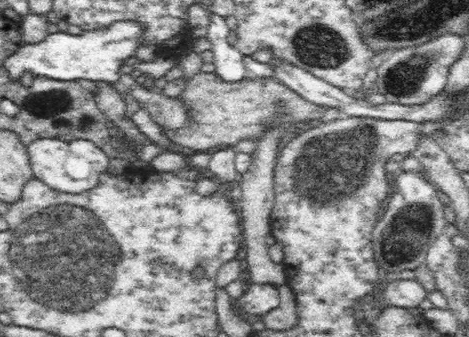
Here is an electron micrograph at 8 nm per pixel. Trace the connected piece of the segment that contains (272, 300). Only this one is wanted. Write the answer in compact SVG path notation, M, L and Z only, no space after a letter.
M252 284L245 287L240 301L233 301L233 309L241 307L243 311L254 315L264 315L280 304L278 290L272 284Z

